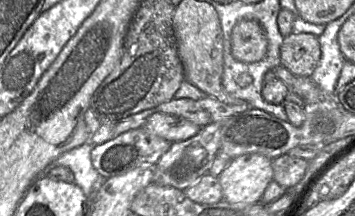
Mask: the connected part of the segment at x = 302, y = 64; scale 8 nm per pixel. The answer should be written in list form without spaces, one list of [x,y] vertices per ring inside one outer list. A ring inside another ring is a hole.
[[[291,33],[280,47],[280,65],[299,77],[311,77],[320,56],[318,37],[310,33]]]

